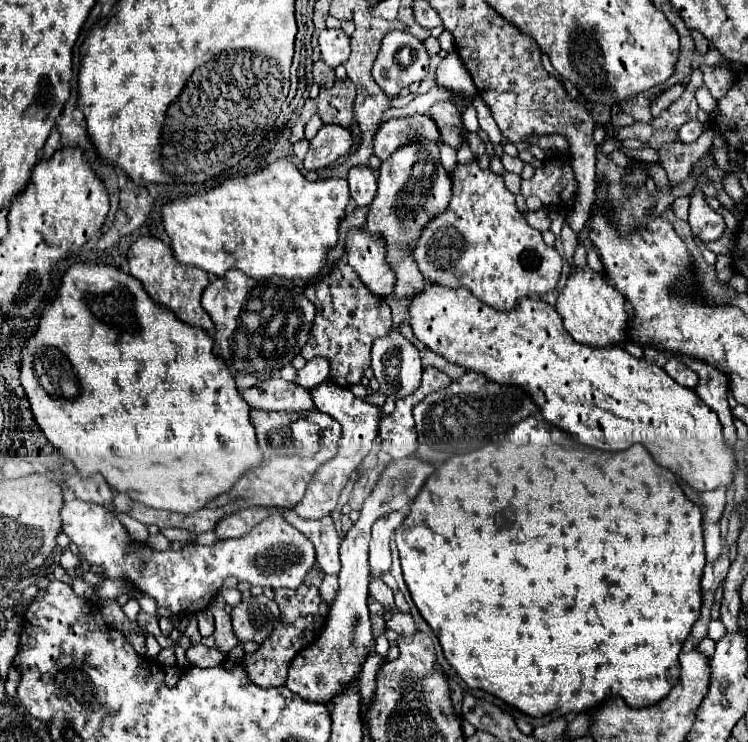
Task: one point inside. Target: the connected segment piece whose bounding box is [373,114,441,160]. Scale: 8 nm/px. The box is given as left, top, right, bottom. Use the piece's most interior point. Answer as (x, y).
(396, 133)

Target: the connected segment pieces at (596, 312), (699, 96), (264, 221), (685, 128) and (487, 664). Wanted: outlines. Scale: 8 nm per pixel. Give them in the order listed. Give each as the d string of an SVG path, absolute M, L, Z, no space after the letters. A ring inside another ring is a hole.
M589 266L571 268L567 284L559 292L555 308L561 314L567 332L581 344L611 346L627 340L629 314L625 308L623 294L619 294L611 284L607 284L607 280L599 272L591 270Z
M705 86L697 88L697 92L695 92L695 100L697 100L699 108L707 112L707 116L713 116L713 114L715 114L715 108L717 108L717 102L715 102L715 98L713 98L713 96L709 94L709 90L707 90Z
M275 160L249 176L229 178L223 184L187 198L169 200L161 208L163 228L171 238L175 260L203 268L207 274L223 276L229 268L243 270L251 278L281 276L287 280L311 280L325 266L327 250L337 244L339 218L349 204L349 190L343 178L309 182L291 160Z
M689 121L678 130L678 140L683 143L693 143L703 133L704 128L699 121Z
M529 416L499 434L495 442L488 440L487 446L475 452L457 454L443 462L409 504L409 516L397 528L395 542L411 598L439 638L443 654L455 672L469 688L485 690L519 712L539 718L553 710L563 714L589 712L609 696L621 696L633 708L651 706L679 682L679 652L701 612L701 576L705 568L702 520L700 507L685 498L677 476L659 466L643 446L635 444L623 452L591 450L563 430Z

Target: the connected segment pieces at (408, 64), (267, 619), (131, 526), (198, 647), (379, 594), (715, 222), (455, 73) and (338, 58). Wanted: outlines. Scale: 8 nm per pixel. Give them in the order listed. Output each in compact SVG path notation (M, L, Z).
M393 30L383 38L381 50L373 64L373 78L387 96L397 98L403 88L407 88L411 82L421 82L427 74L429 74L429 56L423 42L401 30Z
M263 594L251 596L249 600L241 600L231 610L233 632L241 642L253 640L261 644L271 634L279 618L281 618L279 606L275 604L275 600Z
M117 514L117 518L123 522L123 526L127 526L127 530L131 532L131 536L135 538L135 542L145 542L149 538L149 532L147 532L147 526L129 518L127 514Z
M195 644L187 650L187 658L193 666L203 666L203 668L209 668L209 666L219 666L221 662L227 662L229 660L229 654L223 654L221 650L217 648L207 648L203 644Z
M369 578L369 594L377 598L383 606L393 606L393 590L383 582L375 582L375 578Z
M695 192L691 196L691 208L689 208L689 220L687 222L693 230L693 234L699 236L703 242L717 240L725 230L723 216L717 214L715 210L711 210L709 204L705 202L703 194L699 194L699 192Z
M449 52L437 72L435 72L435 84L439 88L445 88L445 90L451 90L457 98L453 100L453 104L457 106L457 110L463 114L467 110L467 104L473 102L473 98L477 96L475 92L475 84L471 82L471 76L467 74L463 62L459 60L459 56L455 52Z
M325 28L319 34L319 48L323 62L335 70L339 64L345 64L345 60L349 58L349 36L345 36L343 30Z

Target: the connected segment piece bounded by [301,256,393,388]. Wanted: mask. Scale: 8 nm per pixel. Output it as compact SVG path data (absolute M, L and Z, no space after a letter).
M347 256L335 262L335 268L305 286L303 292L317 308L315 322L311 326L311 334L307 344L301 350L305 360L313 360L323 356L329 360L331 366L331 382L343 388L351 388L359 384L363 378L363 370L371 366L371 346L377 338L387 336L391 332L391 310L385 298L371 294L351 266L347 264Z

